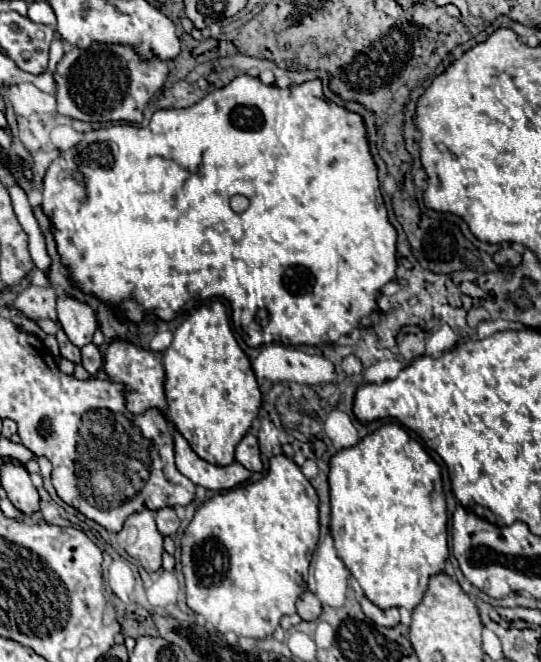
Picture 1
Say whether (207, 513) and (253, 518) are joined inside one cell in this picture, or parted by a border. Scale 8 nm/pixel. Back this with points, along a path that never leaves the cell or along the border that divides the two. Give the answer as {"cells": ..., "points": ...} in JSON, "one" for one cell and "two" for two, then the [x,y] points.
{"cells":"one","points":[[230,516]]}

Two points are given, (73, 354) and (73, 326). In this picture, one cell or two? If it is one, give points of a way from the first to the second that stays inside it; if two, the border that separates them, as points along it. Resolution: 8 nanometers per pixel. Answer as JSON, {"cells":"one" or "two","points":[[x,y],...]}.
{"cells":"two","points":[[61,329],[66,333],[66,336],[70,339],[70,342],[72,342],[72,344],[75,344],[76,346],[78,346],[78,348],[81,349]]}

